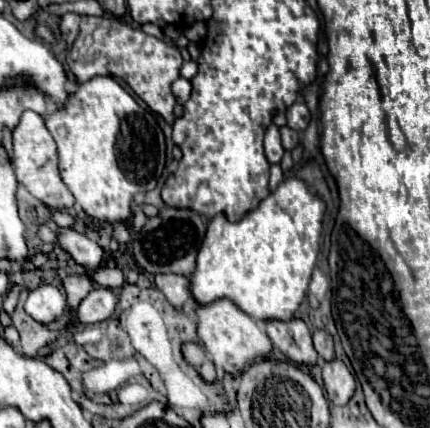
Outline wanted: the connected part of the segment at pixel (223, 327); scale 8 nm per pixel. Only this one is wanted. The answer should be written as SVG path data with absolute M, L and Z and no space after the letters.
M218 299L212 305L196 305L196 315L200 319L198 335L206 347L208 357L214 361L216 367L222 367L226 373L240 377L250 361L272 357L274 345L268 339L264 327L252 317L244 315L230 299Z

